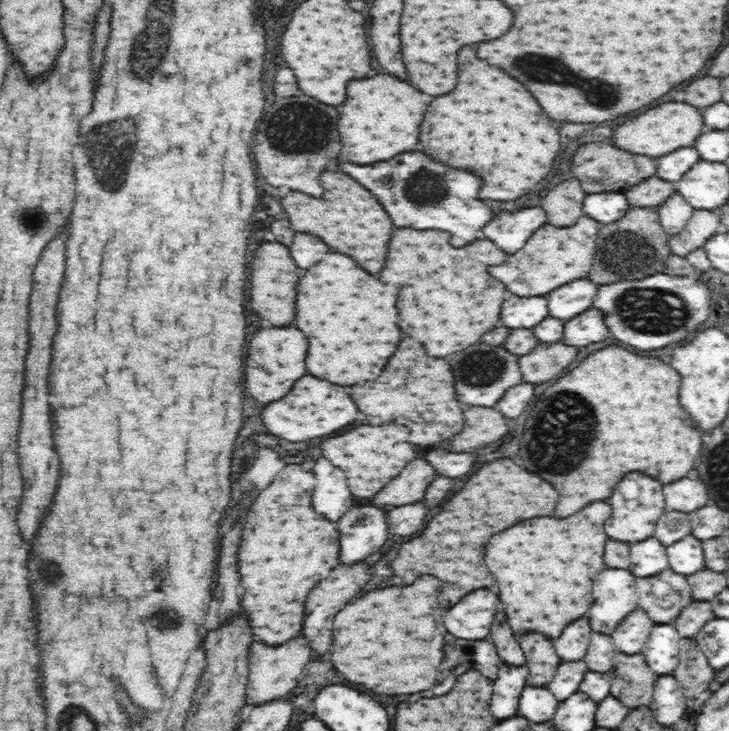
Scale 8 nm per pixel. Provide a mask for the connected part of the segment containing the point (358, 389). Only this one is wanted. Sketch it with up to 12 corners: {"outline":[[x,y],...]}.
{"outline":[[402,340],[350,396],[372,424],[430,446],[460,432],[446,360]]}

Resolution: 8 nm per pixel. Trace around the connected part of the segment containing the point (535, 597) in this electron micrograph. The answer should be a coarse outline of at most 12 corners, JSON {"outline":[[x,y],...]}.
{"outline":[[606,502],[490,538],[514,632],[558,638],[592,606]]}

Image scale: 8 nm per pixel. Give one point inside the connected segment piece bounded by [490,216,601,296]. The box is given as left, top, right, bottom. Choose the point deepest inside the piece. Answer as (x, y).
(561, 254)

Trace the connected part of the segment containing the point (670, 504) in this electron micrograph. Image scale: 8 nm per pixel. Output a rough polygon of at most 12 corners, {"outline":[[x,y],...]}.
{"outline":[[690,478],[664,484],[666,510],[710,504],[706,486]]}

